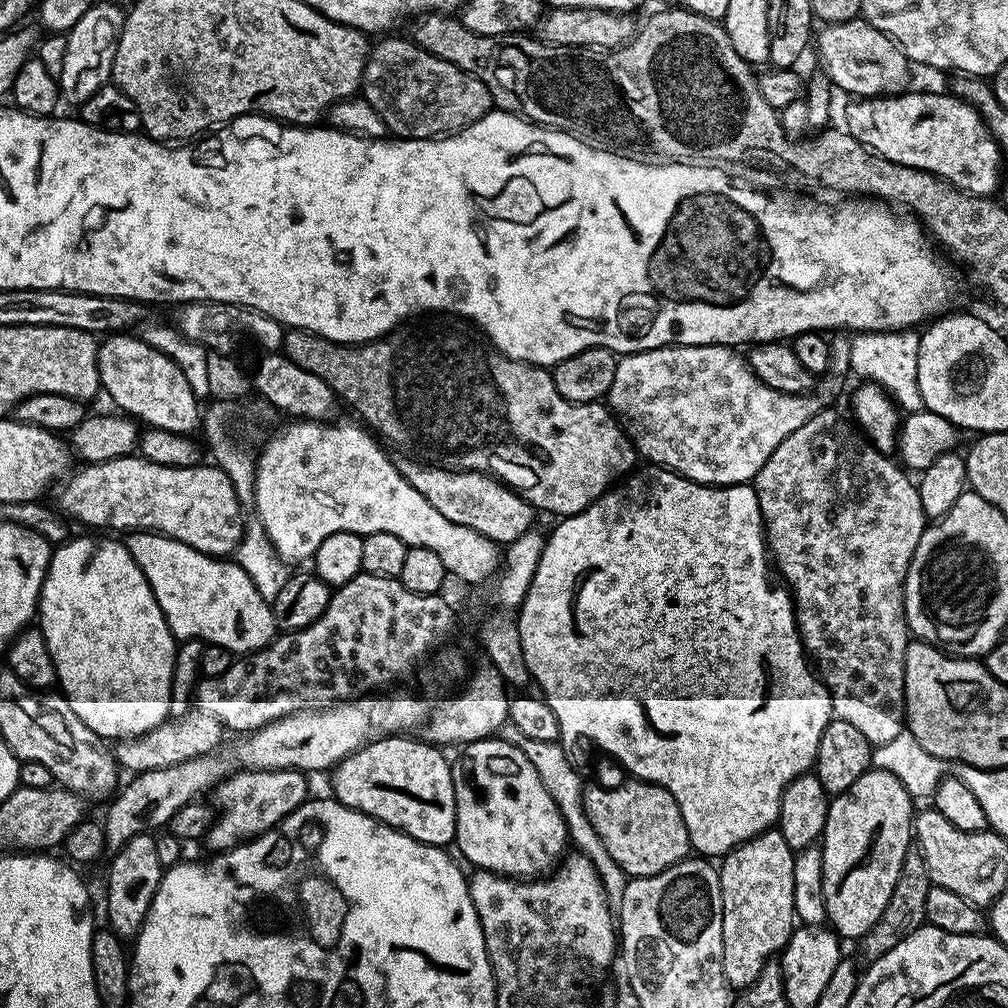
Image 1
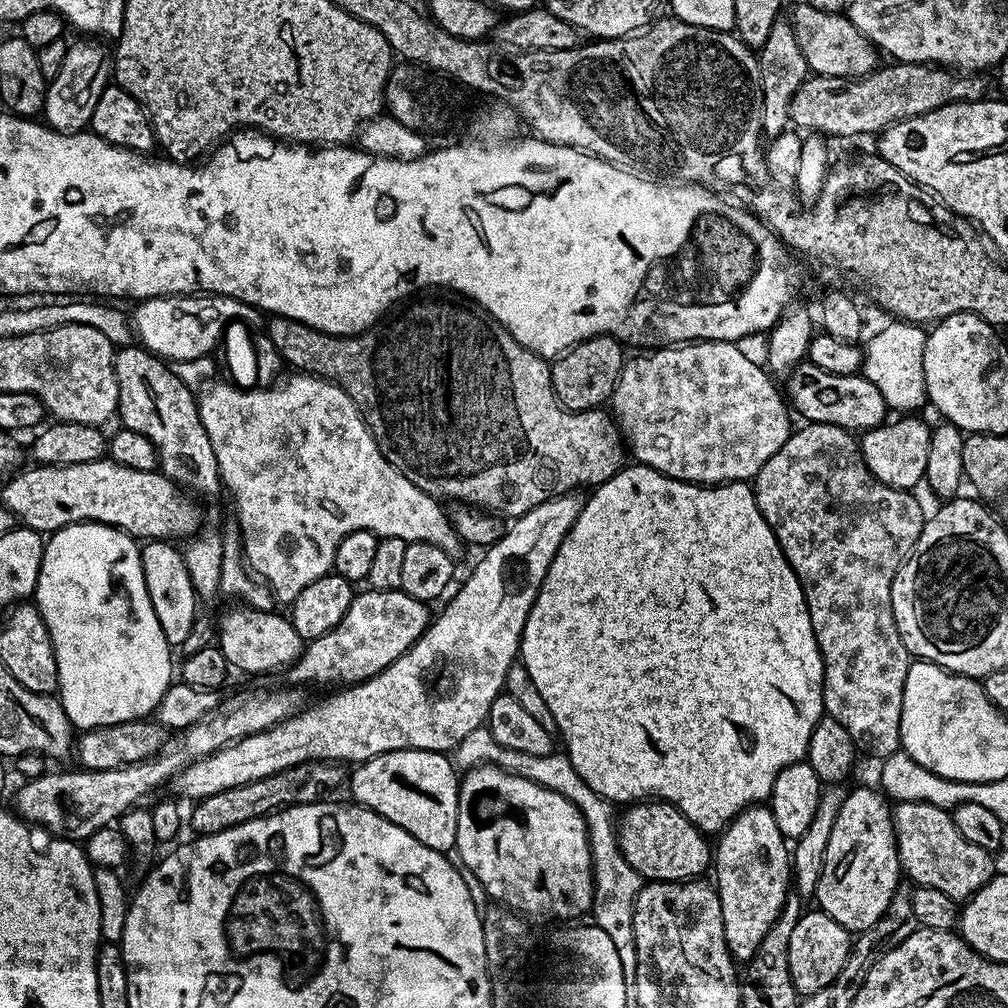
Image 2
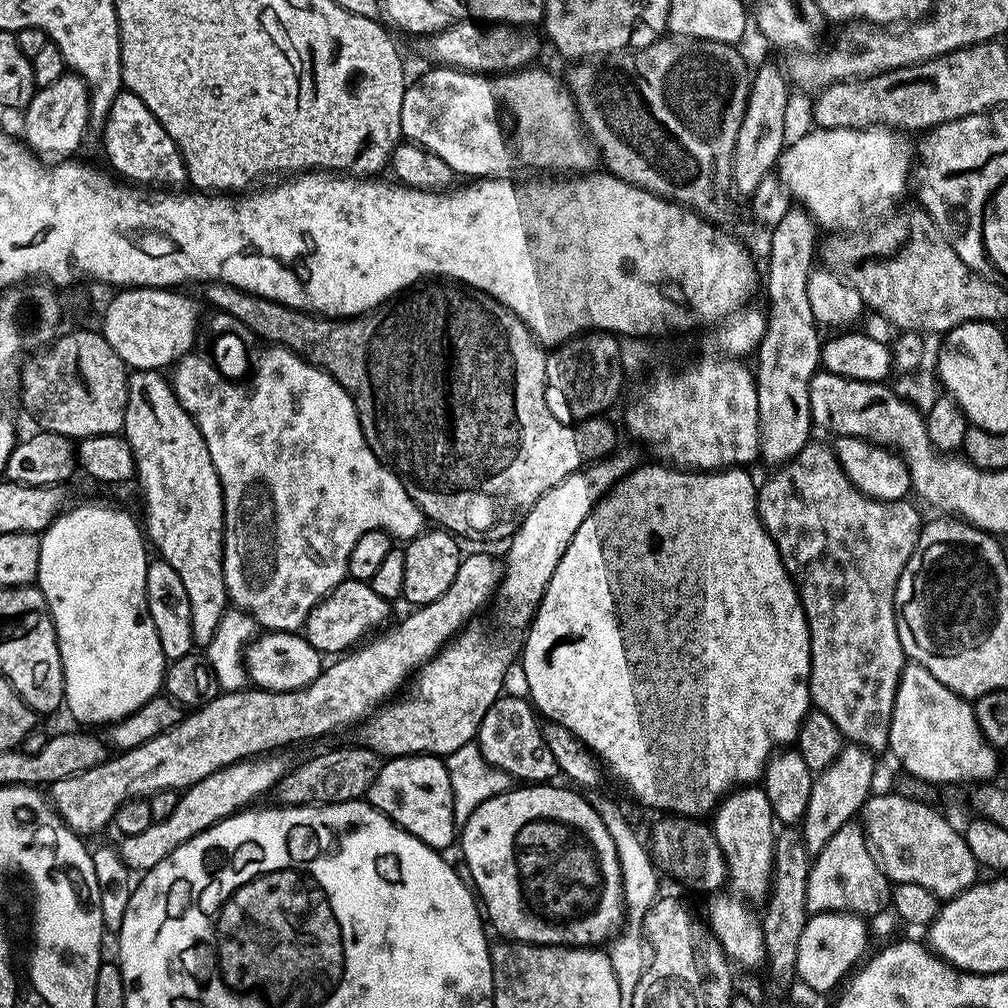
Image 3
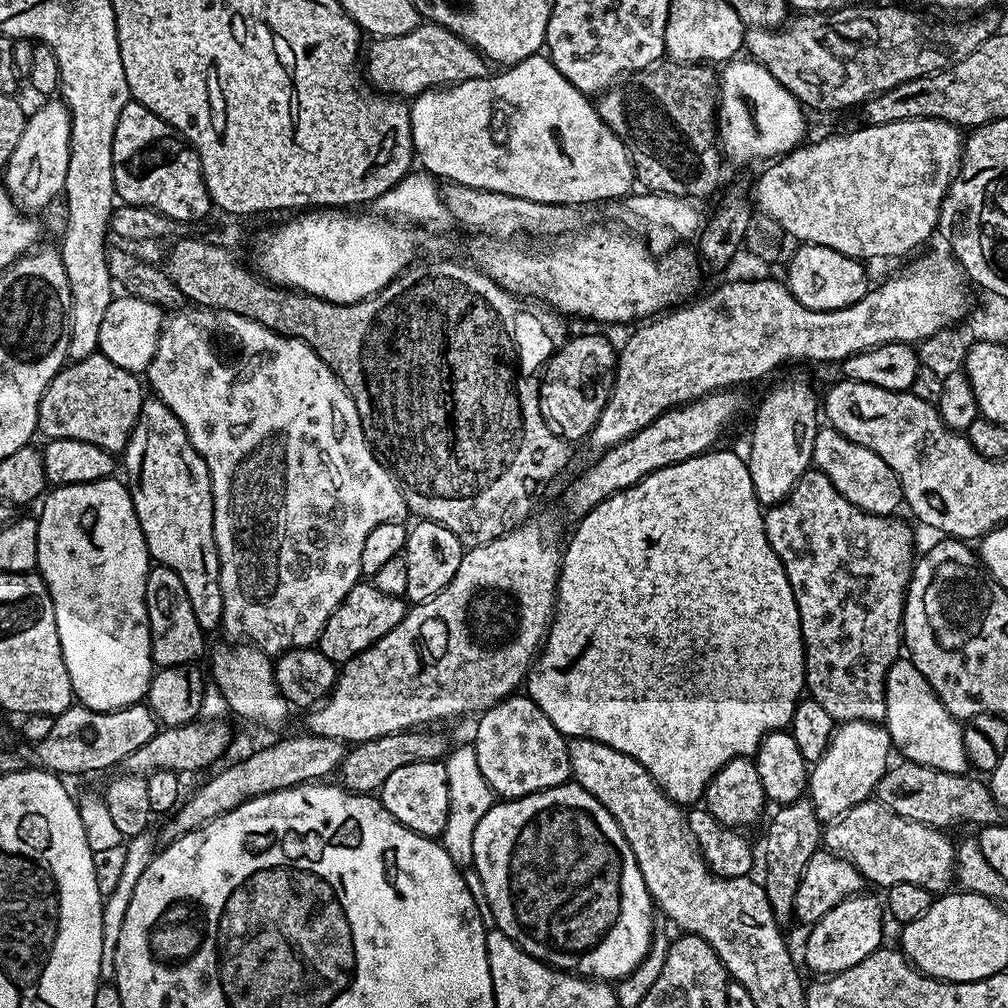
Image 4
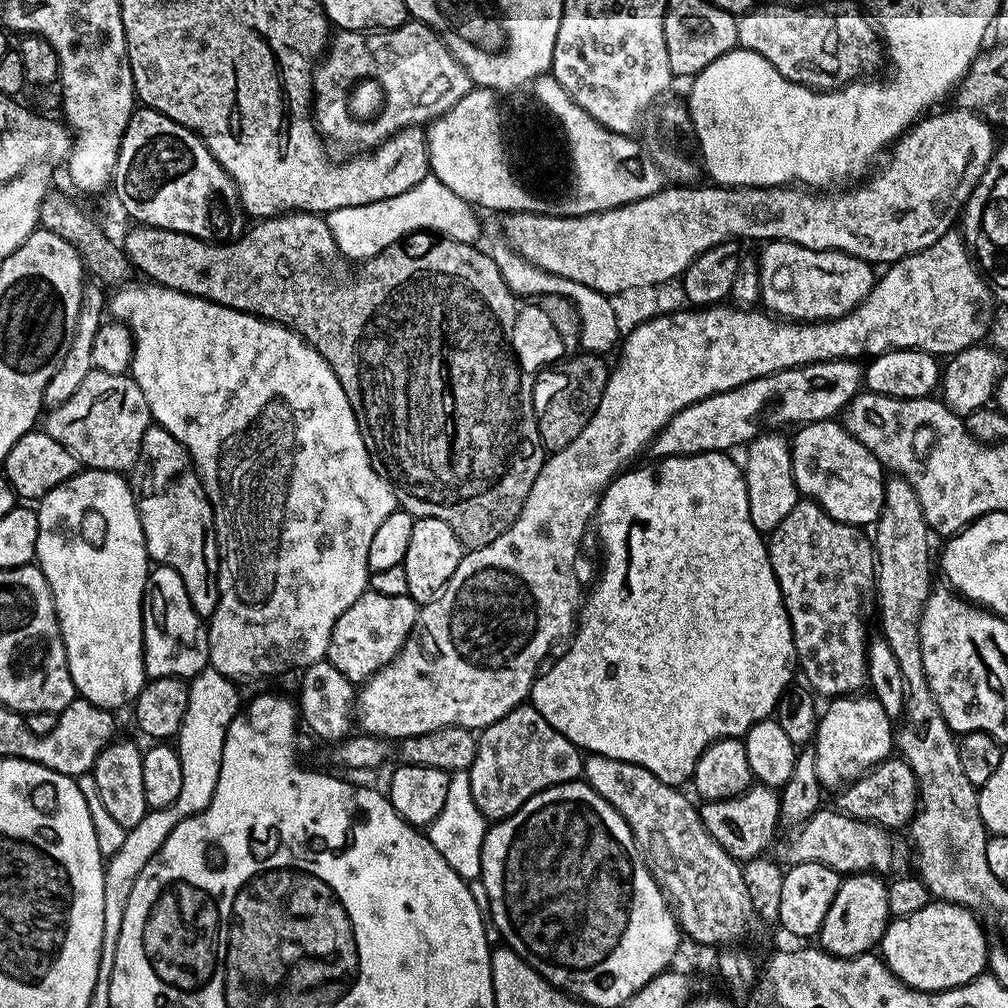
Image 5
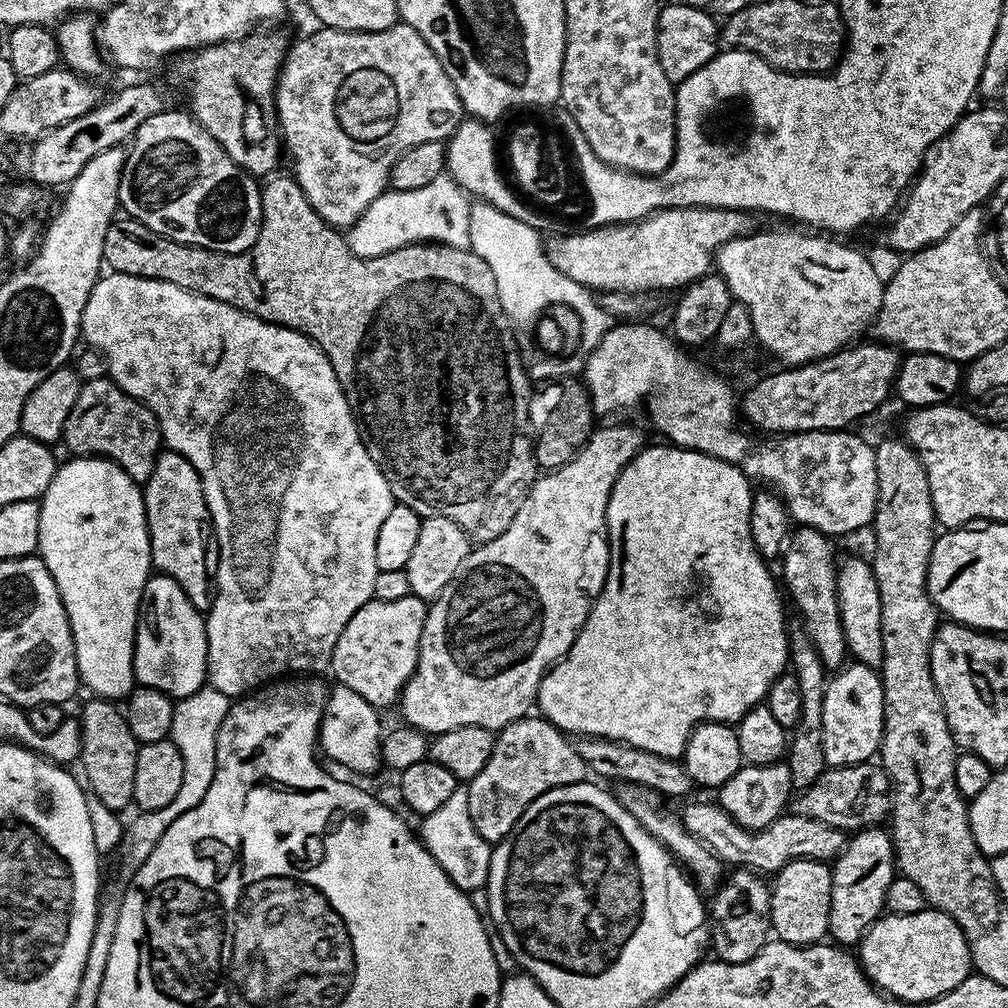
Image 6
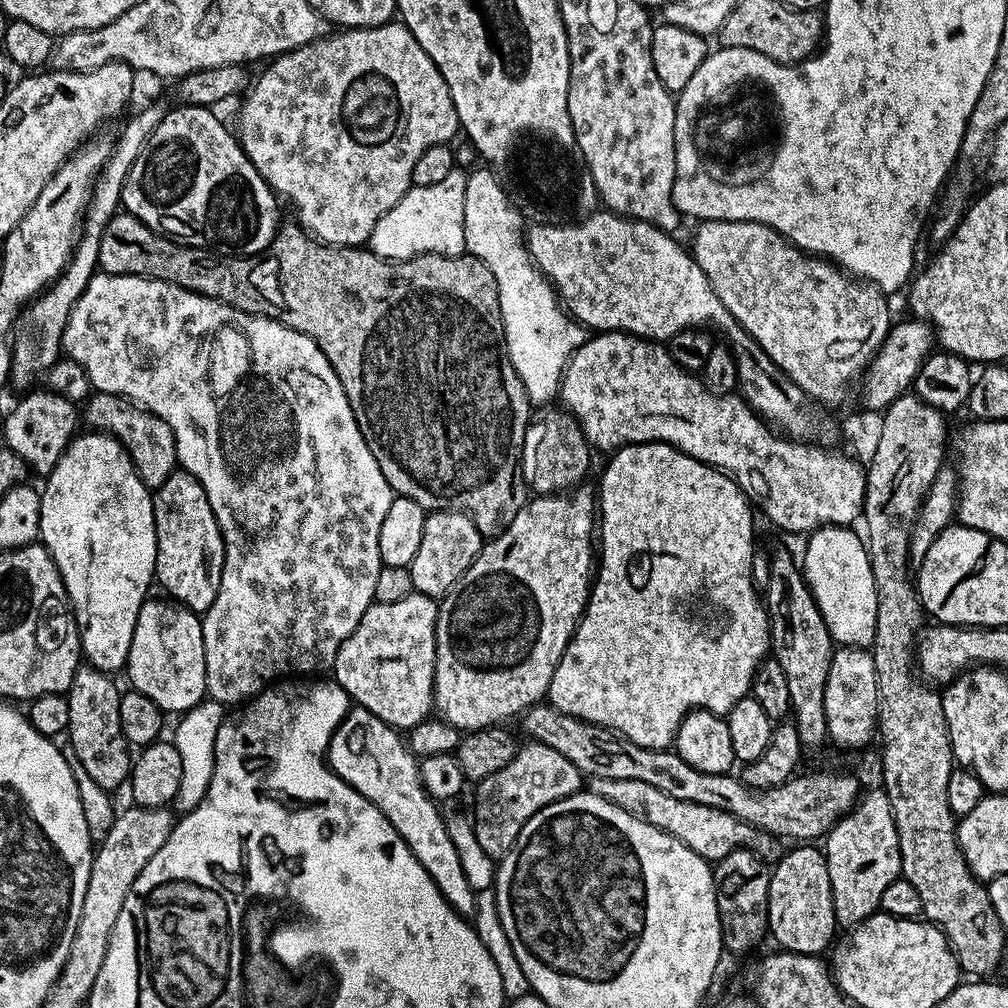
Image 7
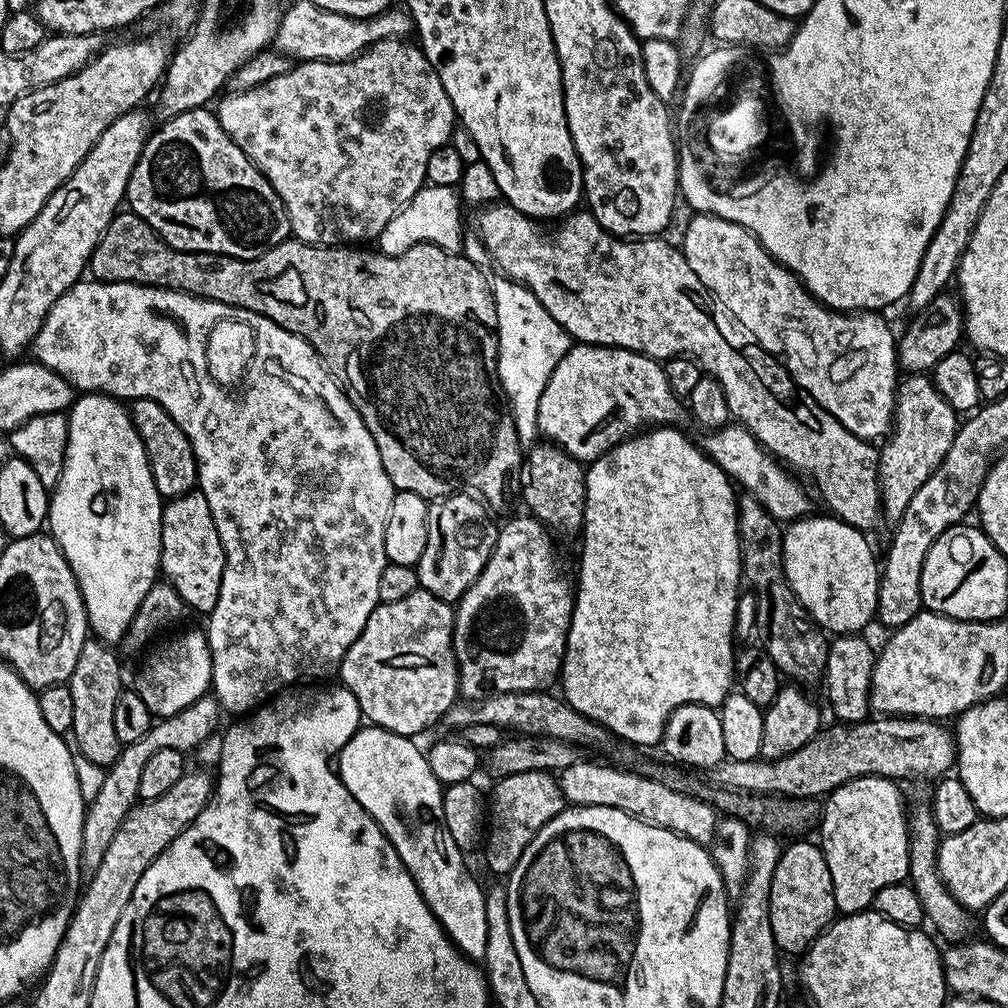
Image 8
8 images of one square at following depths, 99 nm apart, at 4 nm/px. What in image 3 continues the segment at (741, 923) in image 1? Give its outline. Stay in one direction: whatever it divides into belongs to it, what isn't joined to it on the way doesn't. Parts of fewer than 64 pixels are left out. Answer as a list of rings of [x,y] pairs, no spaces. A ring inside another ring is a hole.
[[[740,786],[729,792],[716,805],[710,827],[728,863],[727,887],[745,902],[763,901],[772,885],[774,842],[778,831],[777,818],[770,810],[770,798],[766,798],[763,787]]]

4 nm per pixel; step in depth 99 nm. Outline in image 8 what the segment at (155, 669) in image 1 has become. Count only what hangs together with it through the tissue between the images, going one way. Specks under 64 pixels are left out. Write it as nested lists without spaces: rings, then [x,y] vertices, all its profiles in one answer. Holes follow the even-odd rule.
[[[89,392],[75,397],[74,405],[66,412],[68,417],[68,441],[66,442],[66,458],[62,466],[62,474],[58,478],[56,487],[51,489],[48,501],[48,519],[46,521],[47,531],[50,533],[56,545],[62,550],[70,570],[80,587],[80,593],[84,599],[84,609],[88,615],[88,626],[91,635],[97,640],[103,640],[109,646],[121,643],[138,610],[142,606],[142,598],[146,598],[146,590],[158,583],[160,571],[160,523],[162,522],[162,510],[164,504],[162,497],[158,494],[158,486],[154,486],[154,474],[150,470],[148,455],[144,449],[142,438],[134,426],[129,409],[117,397],[106,396],[99,392]]]

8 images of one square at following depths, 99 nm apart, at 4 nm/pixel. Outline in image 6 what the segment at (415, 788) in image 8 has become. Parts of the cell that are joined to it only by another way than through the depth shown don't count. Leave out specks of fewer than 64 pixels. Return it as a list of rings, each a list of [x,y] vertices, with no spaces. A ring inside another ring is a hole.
[[[336,684],[328,693],[324,701],[324,713],[320,719],[318,744],[336,764],[349,768],[352,772],[372,772],[381,767],[380,741],[382,727],[380,728],[381,713],[362,694],[354,694],[344,684]]]

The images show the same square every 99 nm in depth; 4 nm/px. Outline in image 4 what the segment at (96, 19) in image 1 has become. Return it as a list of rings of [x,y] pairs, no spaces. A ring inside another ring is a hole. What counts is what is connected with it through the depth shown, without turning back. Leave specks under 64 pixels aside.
[[[50,98],[33,115],[25,119],[22,137],[13,154],[5,164],[3,187],[8,191],[17,207],[31,212],[46,207],[64,191],[67,167],[70,160],[69,110],[63,99]]]

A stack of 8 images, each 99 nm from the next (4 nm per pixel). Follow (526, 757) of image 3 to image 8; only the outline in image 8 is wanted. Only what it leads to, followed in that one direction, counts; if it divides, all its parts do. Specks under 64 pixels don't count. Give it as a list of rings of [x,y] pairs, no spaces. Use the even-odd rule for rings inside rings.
[[[530,770],[522,774],[510,774],[499,777],[492,788],[492,801],[486,804],[488,857],[484,864],[496,875],[506,878],[514,870],[518,858],[522,858],[522,850],[534,838],[534,834],[550,818],[554,818],[566,806],[564,791],[560,789],[560,781],[553,773]]]

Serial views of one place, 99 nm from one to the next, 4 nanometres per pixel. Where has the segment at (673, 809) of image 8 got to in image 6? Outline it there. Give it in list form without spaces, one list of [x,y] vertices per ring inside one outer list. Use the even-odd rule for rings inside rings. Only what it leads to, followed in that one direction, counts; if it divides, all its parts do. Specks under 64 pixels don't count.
[[[719,803],[688,804],[682,811],[684,829],[694,838],[698,838],[725,865],[743,866],[757,873],[775,874],[781,872],[791,860],[823,860],[835,861],[844,851],[845,833],[834,826],[826,826],[826,822],[818,822],[814,818],[785,814],[779,816],[770,826],[753,832],[751,828],[743,828],[735,818],[725,812]]]

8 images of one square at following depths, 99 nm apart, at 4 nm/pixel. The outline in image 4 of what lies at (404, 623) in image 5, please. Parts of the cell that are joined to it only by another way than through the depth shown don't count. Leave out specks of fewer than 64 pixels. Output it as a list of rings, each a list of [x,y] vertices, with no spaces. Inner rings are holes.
[[[371,582],[356,584],[350,594],[342,598],[334,614],[330,614],[318,641],[319,650],[326,654],[326,658],[330,658],[333,664],[343,666],[366,651],[374,642],[390,634],[390,630],[394,630],[394,626],[402,622],[405,611],[406,604],[401,597],[382,594],[382,590],[375,588]]]

